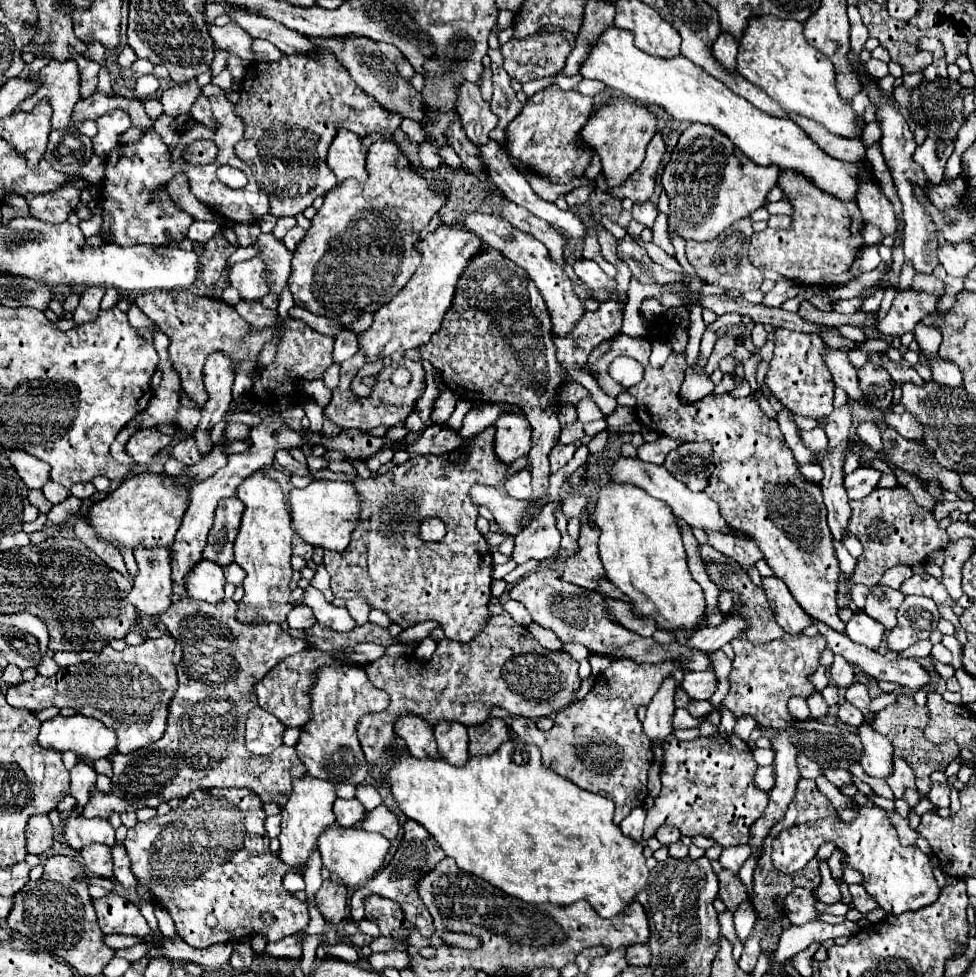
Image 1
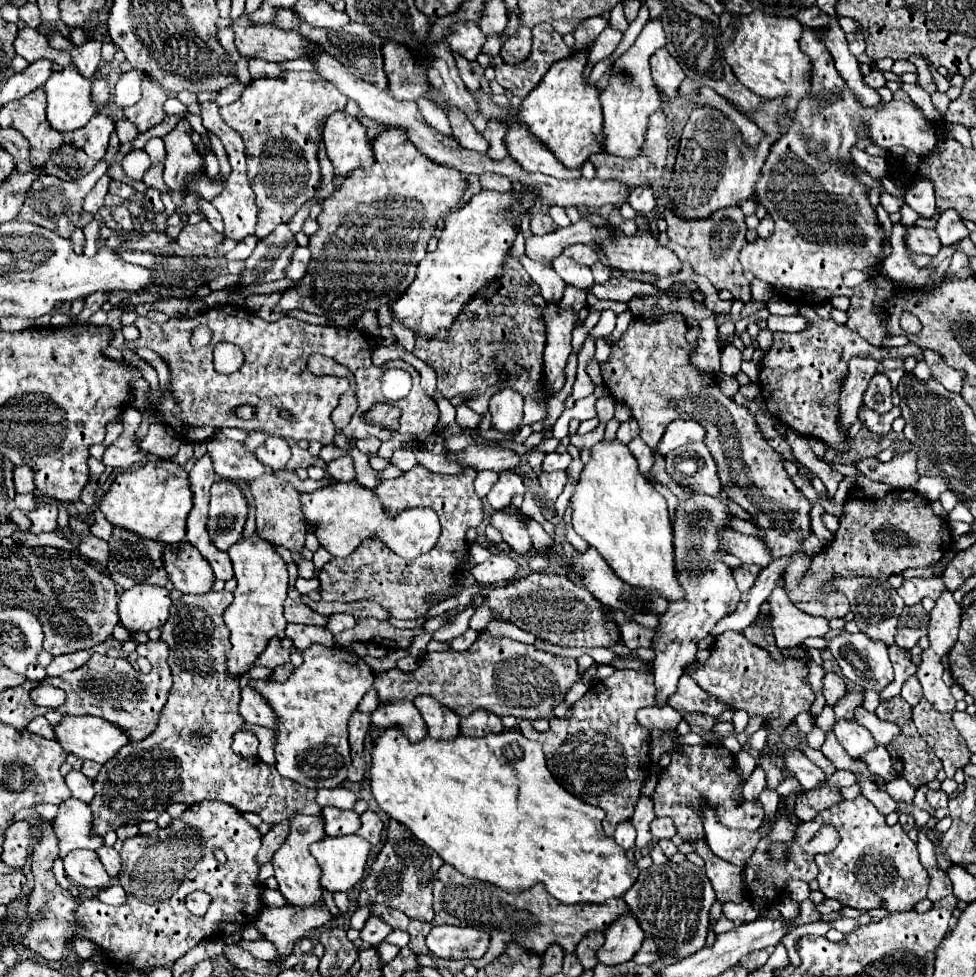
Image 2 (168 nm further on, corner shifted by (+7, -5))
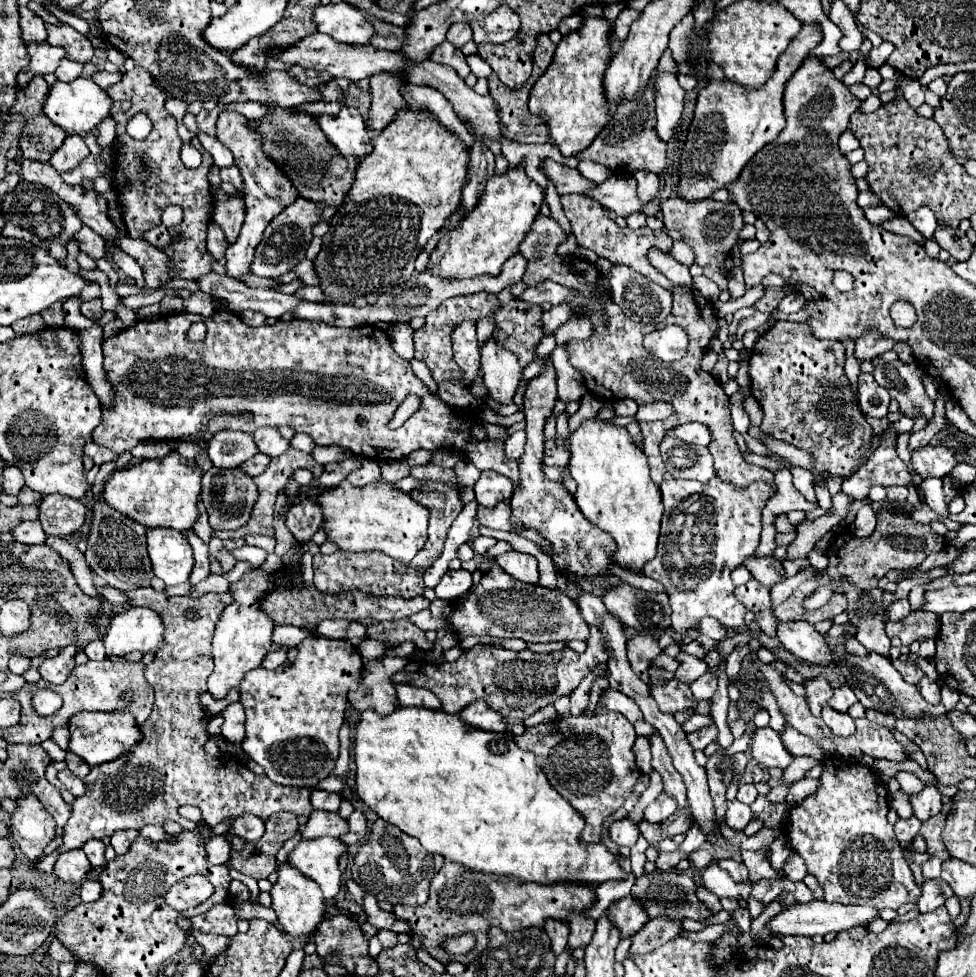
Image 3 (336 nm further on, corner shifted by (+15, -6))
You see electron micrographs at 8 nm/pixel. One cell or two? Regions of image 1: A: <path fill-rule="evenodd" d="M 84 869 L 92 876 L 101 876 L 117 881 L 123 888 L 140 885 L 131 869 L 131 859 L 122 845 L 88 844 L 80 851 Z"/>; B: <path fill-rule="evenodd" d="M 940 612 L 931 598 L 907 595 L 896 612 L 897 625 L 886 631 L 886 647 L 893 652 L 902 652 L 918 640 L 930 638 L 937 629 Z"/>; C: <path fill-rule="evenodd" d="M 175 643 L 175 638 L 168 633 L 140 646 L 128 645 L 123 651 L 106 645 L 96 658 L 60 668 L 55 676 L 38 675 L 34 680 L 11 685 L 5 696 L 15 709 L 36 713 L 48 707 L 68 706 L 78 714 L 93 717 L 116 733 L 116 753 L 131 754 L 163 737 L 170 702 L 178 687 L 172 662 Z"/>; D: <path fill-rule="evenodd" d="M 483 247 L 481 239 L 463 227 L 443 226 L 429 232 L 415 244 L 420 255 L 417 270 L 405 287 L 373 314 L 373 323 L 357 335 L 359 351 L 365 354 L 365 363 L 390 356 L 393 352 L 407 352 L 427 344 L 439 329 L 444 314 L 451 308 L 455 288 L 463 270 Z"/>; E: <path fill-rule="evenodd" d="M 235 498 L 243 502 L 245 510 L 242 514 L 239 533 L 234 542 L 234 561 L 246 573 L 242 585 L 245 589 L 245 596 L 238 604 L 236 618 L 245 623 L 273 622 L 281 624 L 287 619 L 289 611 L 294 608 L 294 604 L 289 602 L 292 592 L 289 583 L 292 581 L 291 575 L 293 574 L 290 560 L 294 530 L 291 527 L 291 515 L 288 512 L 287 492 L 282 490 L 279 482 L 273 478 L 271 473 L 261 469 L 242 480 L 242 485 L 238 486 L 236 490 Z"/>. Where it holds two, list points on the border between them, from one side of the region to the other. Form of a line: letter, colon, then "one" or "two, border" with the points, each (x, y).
A: two, border (111, 847), (109, 851), (113, 866), (113, 879)
B: one
C: one
D: one
E: one

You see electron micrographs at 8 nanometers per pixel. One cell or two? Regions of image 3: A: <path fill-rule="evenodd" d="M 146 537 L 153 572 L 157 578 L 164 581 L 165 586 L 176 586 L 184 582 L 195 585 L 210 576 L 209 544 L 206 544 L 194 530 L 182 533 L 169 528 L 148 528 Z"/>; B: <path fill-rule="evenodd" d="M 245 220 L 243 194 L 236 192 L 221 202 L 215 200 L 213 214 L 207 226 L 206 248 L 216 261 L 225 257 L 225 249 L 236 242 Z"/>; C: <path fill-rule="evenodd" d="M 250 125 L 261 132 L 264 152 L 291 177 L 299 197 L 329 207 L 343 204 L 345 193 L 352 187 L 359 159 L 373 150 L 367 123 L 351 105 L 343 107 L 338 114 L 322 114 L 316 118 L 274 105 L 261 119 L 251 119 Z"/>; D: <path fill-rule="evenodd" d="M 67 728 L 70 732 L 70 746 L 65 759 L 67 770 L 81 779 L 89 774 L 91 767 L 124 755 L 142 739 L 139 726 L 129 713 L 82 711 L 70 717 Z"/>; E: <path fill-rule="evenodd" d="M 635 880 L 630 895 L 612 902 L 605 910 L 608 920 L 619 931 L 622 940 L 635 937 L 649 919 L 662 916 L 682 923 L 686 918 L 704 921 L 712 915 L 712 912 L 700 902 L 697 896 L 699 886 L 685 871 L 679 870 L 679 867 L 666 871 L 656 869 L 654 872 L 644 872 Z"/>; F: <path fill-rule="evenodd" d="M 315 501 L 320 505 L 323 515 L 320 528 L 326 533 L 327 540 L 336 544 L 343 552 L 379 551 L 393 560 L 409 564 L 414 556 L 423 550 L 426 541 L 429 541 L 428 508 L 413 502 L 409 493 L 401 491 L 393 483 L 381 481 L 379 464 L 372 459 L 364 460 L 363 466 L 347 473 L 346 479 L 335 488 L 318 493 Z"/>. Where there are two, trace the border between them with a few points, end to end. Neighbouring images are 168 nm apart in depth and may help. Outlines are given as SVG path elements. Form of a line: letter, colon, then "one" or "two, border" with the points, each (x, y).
A: two, border (184, 533), (183, 536), (191, 548), (193, 558), (193, 568), (188, 578), (189, 581)
B: two, border (211, 221), (217, 225), (229, 244)
C: two, border (316, 118), (324, 137), (338, 154), (345, 158), (354, 157), (358, 159)
D: two, border (68, 753), (77, 755), (90, 767)
E: two, border (629, 895), (640, 904), (649, 918)
F: two, border (345, 479), (357, 486), (379, 480)

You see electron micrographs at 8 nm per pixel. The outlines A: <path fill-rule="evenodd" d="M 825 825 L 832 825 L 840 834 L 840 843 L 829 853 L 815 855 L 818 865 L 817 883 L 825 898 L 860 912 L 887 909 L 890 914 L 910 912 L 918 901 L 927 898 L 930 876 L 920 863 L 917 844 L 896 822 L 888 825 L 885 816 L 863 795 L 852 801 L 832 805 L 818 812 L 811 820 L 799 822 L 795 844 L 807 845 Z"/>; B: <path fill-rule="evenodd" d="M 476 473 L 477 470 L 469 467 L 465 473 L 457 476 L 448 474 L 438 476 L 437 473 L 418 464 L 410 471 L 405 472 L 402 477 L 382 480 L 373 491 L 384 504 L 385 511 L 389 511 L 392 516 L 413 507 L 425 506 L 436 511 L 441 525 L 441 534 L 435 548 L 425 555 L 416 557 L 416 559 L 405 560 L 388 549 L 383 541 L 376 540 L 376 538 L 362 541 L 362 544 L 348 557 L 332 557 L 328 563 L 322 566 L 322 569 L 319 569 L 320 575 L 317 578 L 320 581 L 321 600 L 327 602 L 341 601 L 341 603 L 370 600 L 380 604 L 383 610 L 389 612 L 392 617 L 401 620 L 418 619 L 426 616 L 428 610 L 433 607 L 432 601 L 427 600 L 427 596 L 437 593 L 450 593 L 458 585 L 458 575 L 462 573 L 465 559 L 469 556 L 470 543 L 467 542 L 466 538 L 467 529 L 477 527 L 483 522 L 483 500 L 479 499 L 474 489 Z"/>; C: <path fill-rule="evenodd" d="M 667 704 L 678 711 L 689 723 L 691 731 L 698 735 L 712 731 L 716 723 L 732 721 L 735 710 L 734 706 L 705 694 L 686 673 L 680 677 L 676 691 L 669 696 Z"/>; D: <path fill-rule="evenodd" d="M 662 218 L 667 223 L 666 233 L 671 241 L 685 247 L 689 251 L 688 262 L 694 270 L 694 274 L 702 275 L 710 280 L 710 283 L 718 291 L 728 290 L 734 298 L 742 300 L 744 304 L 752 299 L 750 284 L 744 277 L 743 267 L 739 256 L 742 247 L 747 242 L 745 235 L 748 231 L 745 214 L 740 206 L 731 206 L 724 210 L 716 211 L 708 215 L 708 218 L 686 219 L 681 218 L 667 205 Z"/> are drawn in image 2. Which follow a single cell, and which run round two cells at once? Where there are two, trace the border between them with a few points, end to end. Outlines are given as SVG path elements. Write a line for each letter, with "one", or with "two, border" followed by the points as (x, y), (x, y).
A: one
B: one
C: two, border (732, 712), (728, 709), (718, 716), (702, 713), (682, 715)
D: one

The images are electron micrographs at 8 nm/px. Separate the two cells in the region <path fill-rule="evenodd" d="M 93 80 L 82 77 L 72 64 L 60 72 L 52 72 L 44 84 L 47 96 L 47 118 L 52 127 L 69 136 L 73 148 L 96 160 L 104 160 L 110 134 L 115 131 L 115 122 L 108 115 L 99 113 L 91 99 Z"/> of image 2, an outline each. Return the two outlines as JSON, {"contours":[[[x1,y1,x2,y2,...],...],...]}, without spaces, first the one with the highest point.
{"contours":[[[72,64,60,72,52,72,51,77,44,84,47,96,47,118,52,127,66,135,72,131,85,127,96,114,99,114,98,106,91,99,93,80,82,77]],[[96,114,85,127,72,131,69,143,73,148,96,160,104,160,110,134,115,131,115,122,108,115]]]}

